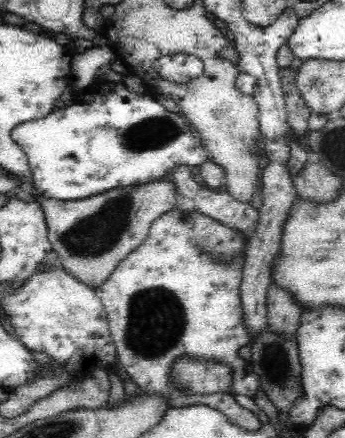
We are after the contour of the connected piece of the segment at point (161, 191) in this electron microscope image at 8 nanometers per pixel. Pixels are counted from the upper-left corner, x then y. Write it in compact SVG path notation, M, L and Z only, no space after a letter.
M165 175L159 181L114 189L103 195L81 199L79 203L59 203L35 194L36 202L43 203L41 208L47 207L49 241L53 251L57 251L63 267L81 281L95 287L99 287L111 275L121 259L125 259L137 245L141 245L151 223L159 219L163 211L168 212L175 207L178 194L170 175Z

